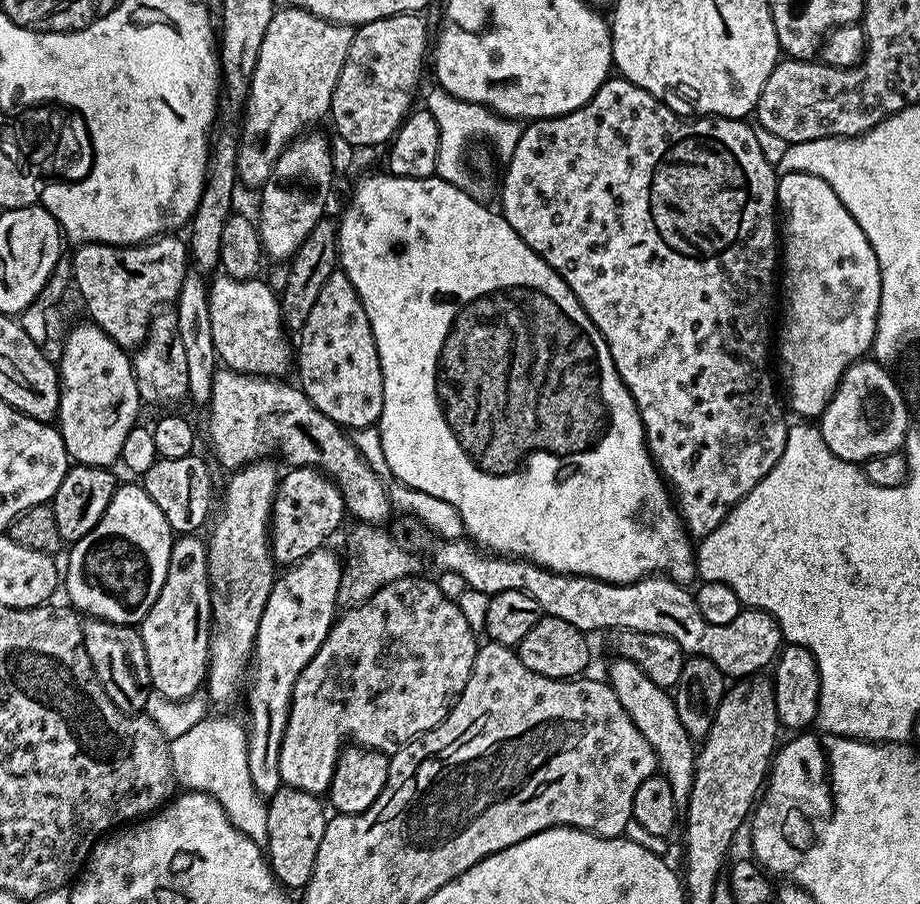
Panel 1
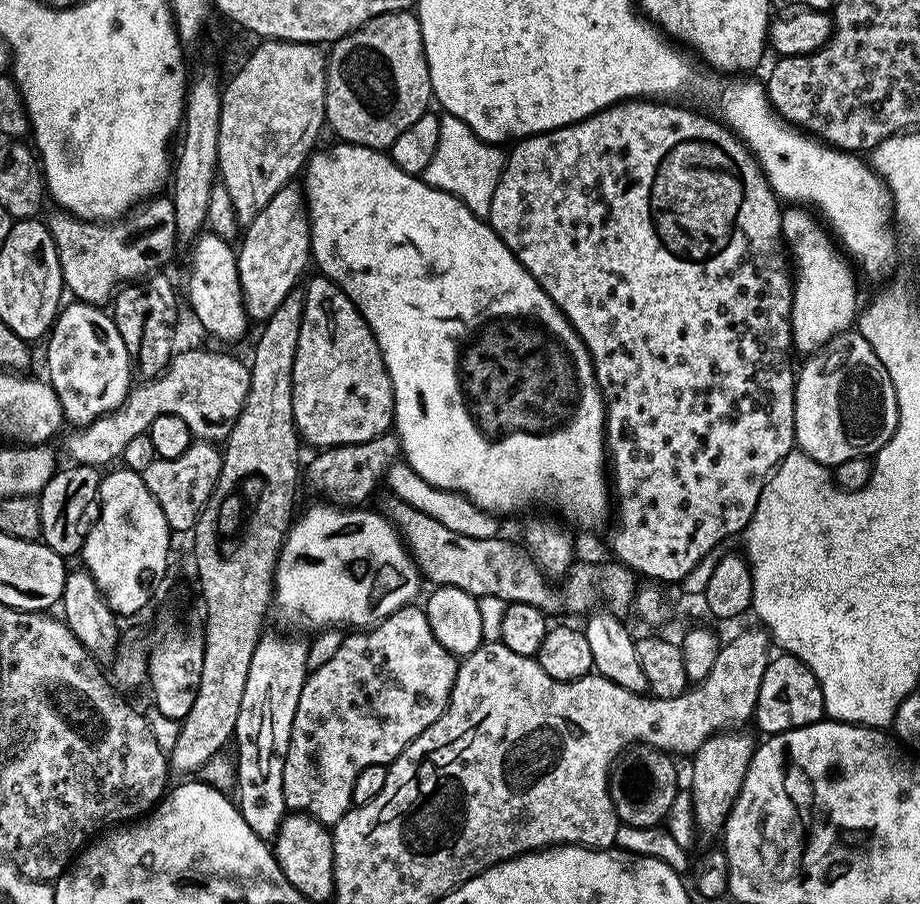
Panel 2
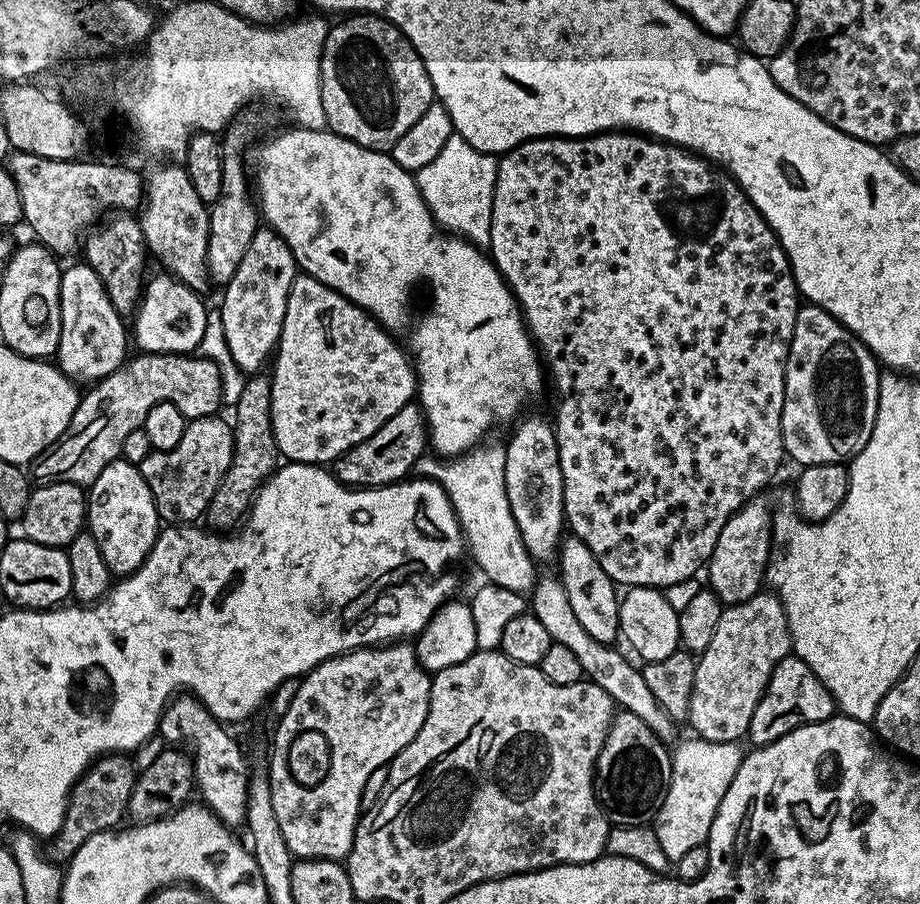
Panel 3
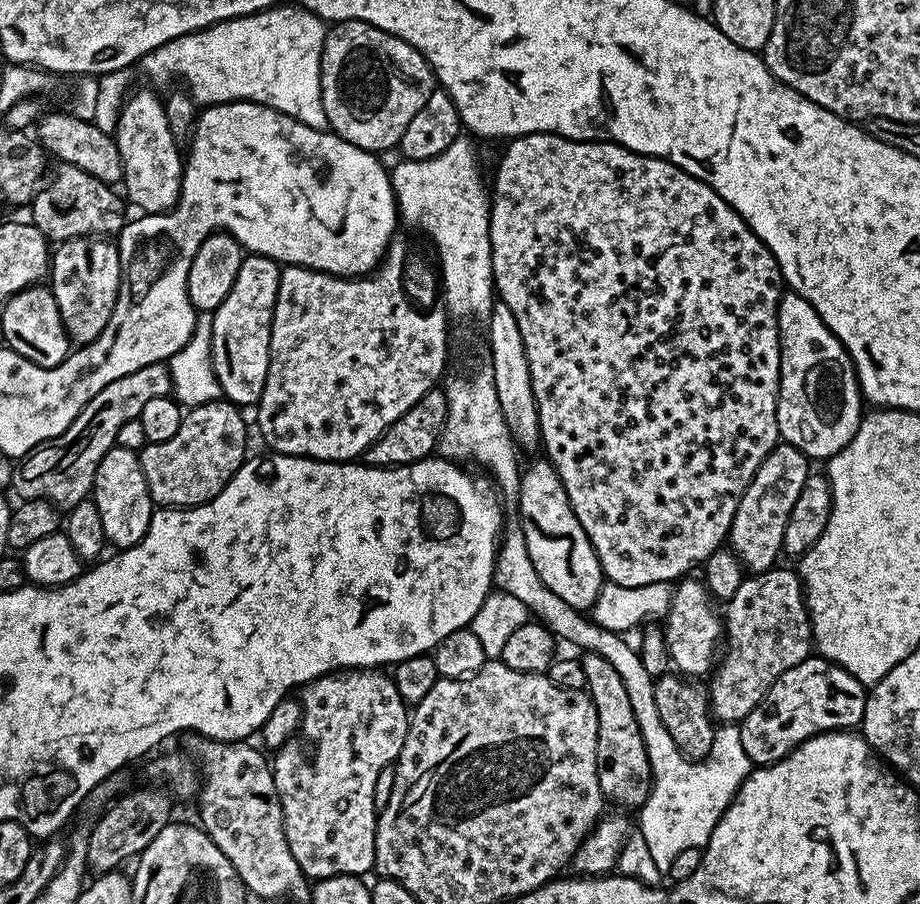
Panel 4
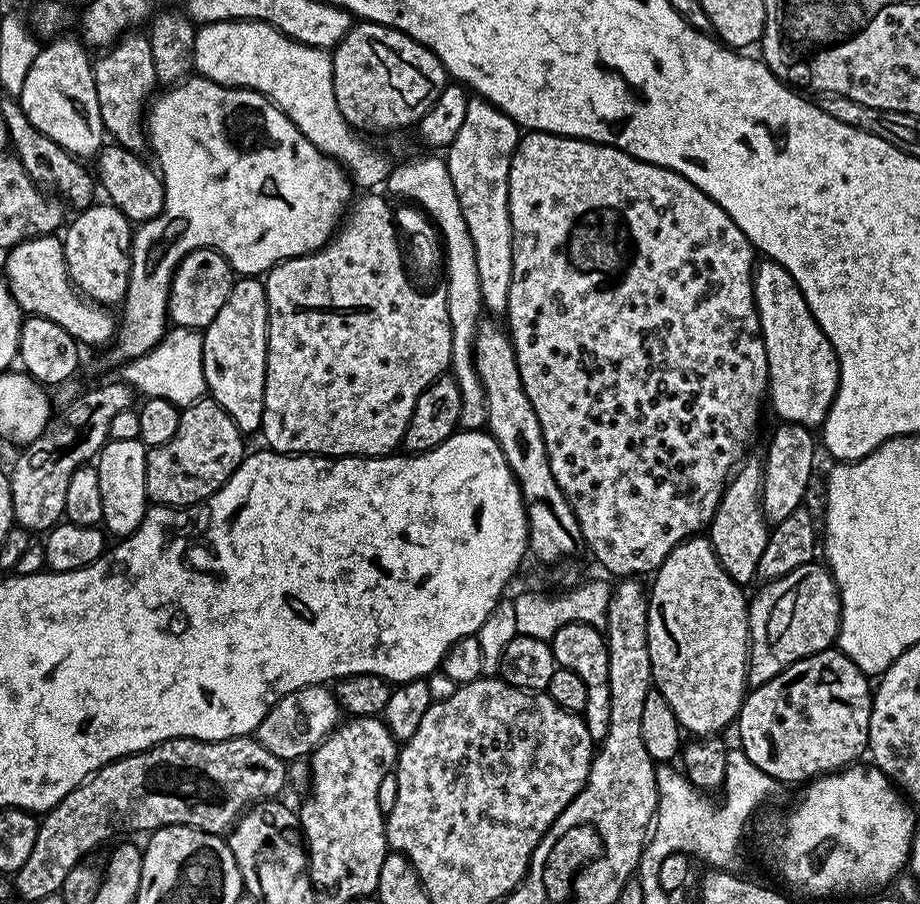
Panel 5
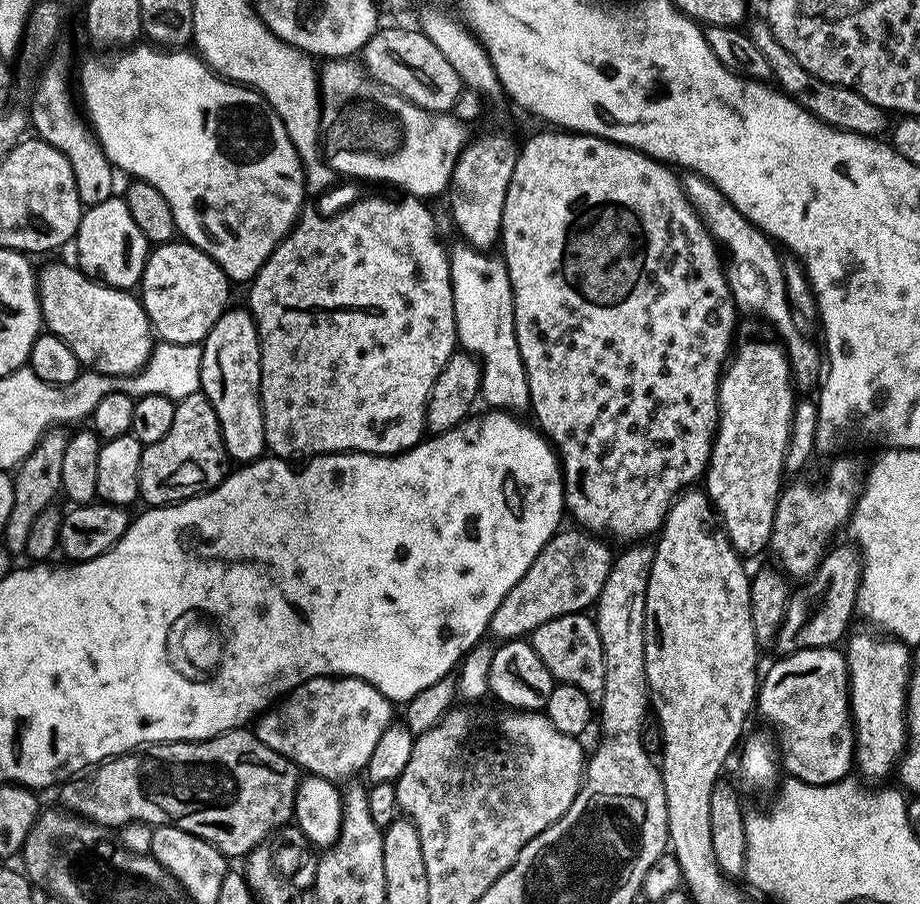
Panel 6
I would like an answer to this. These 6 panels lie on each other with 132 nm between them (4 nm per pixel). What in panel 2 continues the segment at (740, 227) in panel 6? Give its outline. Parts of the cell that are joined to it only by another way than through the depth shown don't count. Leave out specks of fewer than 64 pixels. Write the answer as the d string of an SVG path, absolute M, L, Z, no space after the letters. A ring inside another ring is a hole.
M849 330L821 344L805 360L808 361L799 365L796 374L795 447L825 466L835 466L859 456L875 457L882 446L890 442L898 426L898 398L894 394L894 382L890 382L890 374L886 374L886 366L878 362L878 354L874 354L870 342L866 342L859 331Z

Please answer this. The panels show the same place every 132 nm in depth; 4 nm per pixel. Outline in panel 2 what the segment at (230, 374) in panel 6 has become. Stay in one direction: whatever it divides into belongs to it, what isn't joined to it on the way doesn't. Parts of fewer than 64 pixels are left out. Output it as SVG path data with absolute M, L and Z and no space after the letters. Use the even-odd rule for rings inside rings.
M289 186L278 190L270 202L246 225L242 239L238 244L236 261L240 293L244 296L244 309L253 321L263 322L282 306L286 294L297 287L304 267L310 264L312 239L308 233L308 206L303 191L299 187Z

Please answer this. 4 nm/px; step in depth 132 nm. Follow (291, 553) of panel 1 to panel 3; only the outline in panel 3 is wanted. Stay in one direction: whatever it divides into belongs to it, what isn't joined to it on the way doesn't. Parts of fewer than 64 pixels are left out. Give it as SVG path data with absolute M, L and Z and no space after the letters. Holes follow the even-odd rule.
M413 402L402 406L402 410L398 410L398 414L394 414L394 418L387 420L374 434L370 434L370 438L366 438L366 442L358 442L358 446L341 454L334 461L334 475L336 479L350 488L380 488L383 484L399 484L415 469L416 461L425 455L429 444L428 420L419 403Z

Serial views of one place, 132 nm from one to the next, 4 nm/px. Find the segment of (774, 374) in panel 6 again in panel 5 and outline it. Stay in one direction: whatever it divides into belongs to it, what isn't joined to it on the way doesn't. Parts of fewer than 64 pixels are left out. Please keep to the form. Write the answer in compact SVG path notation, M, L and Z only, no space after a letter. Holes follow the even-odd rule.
M745 459L725 484L718 510L706 529L707 538L712 543L722 570L726 570L732 581L741 586L748 586L751 580L757 579L758 558L762 558L762 550L766 550L770 531L770 524L764 519L764 507L760 501L761 479L761 461Z

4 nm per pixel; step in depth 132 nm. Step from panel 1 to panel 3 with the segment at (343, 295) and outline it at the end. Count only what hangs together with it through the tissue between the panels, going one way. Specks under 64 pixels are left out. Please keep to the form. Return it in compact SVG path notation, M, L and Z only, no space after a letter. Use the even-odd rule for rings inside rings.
M296 275L290 286L286 318L270 371L270 418L276 448L285 461L331 465L346 450L358 446L358 442L366 442L402 406L413 403L418 392L416 370L409 353L405 349L403 352L392 336L369 312L363 312L330 286L312 276Z

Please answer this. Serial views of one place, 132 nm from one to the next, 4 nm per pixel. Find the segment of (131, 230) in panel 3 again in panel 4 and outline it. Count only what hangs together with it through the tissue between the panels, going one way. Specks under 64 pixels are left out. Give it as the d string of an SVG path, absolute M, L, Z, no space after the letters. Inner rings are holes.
M57 163L55 167L57 172L54 178L37 189L30 205L31 223L49 243L64 243L82 236L108 236L117 233L125 219L123 197L120 198L111 185L76 166Z

